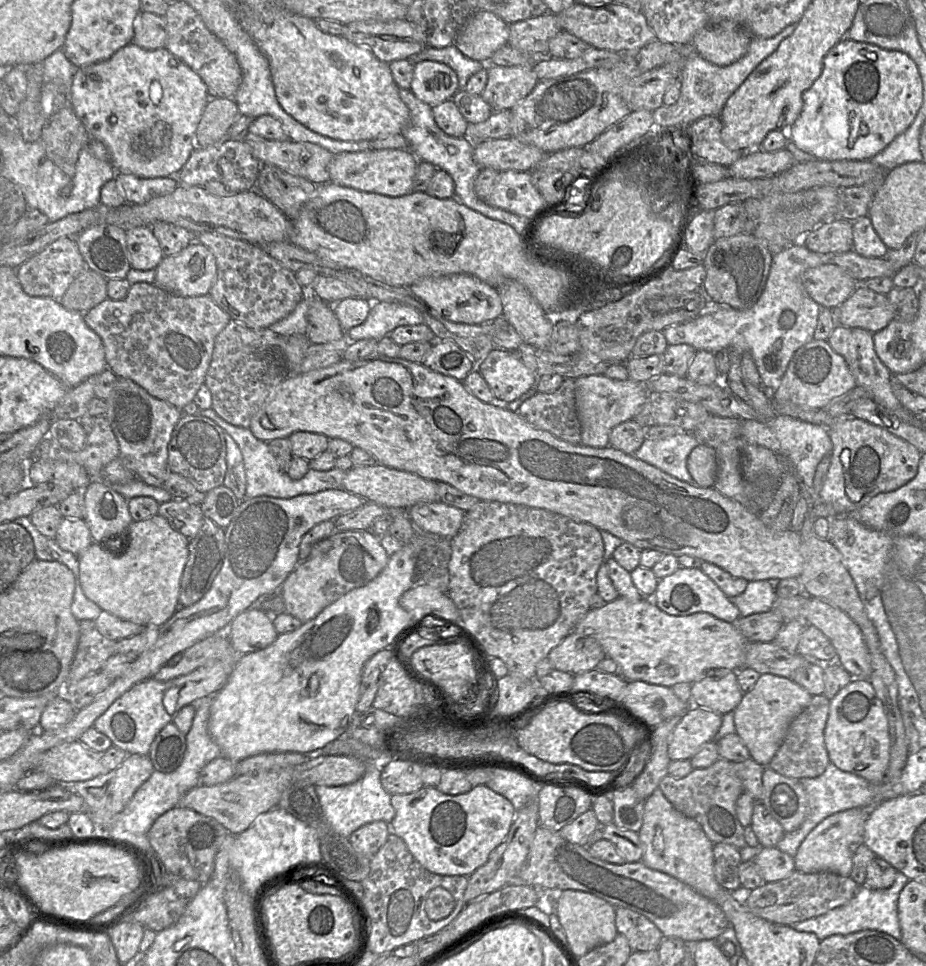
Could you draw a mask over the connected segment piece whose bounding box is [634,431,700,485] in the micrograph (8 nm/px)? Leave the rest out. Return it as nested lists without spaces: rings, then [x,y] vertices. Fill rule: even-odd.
[[[678,431],[663,439],[645,438],[634,456],[681,481],[696,485],[688,472],[687,458],[699,444],[692,433]]]

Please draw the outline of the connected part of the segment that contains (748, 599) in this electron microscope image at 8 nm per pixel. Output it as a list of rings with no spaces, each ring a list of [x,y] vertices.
[[[750,581],[743,593],[730,598],[739,609],[741,617],[772,610],[777,597],[774,582],[776,581]]]

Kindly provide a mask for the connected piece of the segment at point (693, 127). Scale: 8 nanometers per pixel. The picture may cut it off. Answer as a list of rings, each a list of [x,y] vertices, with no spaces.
[[[719,116],[702,117],[686,127],[695,158],[729,167],[745,153],[730,150],[721,139],[721,129]]]

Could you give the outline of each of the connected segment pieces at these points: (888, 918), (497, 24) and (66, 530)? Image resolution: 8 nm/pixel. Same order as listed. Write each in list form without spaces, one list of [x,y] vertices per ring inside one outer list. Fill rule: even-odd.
[[[900,871],[896,872],[894,883],[886,889],[872,889],[860,885],[856,894],[846,904],[827,913],[790,925],[797,931],[815,933],[817,938],[824,940],[832,935],[848,935],[863,930],[876,930],[884,932],[901,941],[902,934],[898,919],[898,899],[900,892],[910,879]]]
[[[477,10],[459,30],[454,45],[469,59],[489,63],[492,55],[508,45],[509,24],[492,12]]]
[[[64,517],[54,537],[59,547],[77,556],[94,541],[83,519]]]

